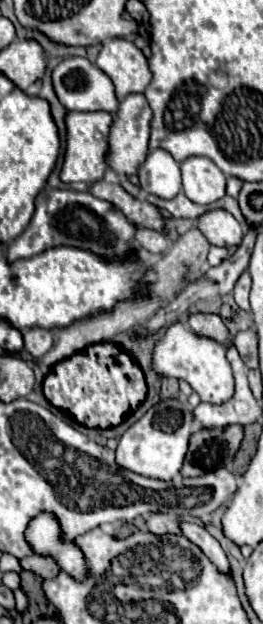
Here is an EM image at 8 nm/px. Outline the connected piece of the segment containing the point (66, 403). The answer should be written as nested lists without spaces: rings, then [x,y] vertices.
[[[96,343],[58,361],[44,377],[44,395],[56,407],[74,415],[84,427],[108,429],[122,423],[146,397],[146,381],[134,359],[114,343]]]

